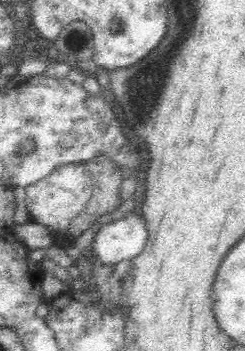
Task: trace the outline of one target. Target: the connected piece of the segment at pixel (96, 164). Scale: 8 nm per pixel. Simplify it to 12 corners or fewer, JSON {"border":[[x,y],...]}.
{"border":[[107,153],[83,162],[91,194],[52,239],[69,248],[122,205],[120,168]]}

